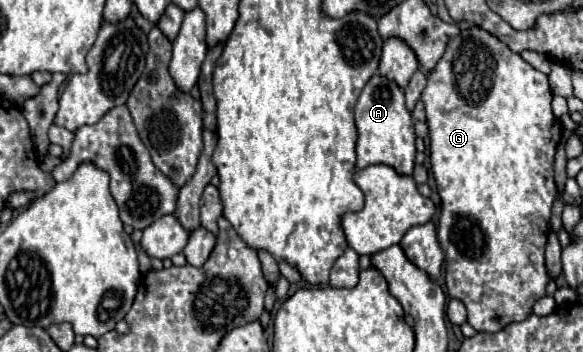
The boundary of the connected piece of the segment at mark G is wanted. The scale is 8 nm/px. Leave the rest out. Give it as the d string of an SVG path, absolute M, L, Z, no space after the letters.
M483 28L463 30L459 36L451 38L443 58L435 66L435 70L427 78L427 86L421 94L421 100L427 110L427 126L429 126L429 156L431 156L431 170L435 176L437 192L441 198L441 218L439 218L439 244L445 252L445 284L449 298L457 298L467 308L467 322L477 332L499 332L501 328L527 320L533 312L533 304L545 296L547 286L547 270L545 270L545 246L549 236L549 216L551 206L557 196L557 188L553 182L553 156L555 148L561 140L561 122L551 112L551 88L547 76L531 68L519 54L511 52L499 38L489 34Z

